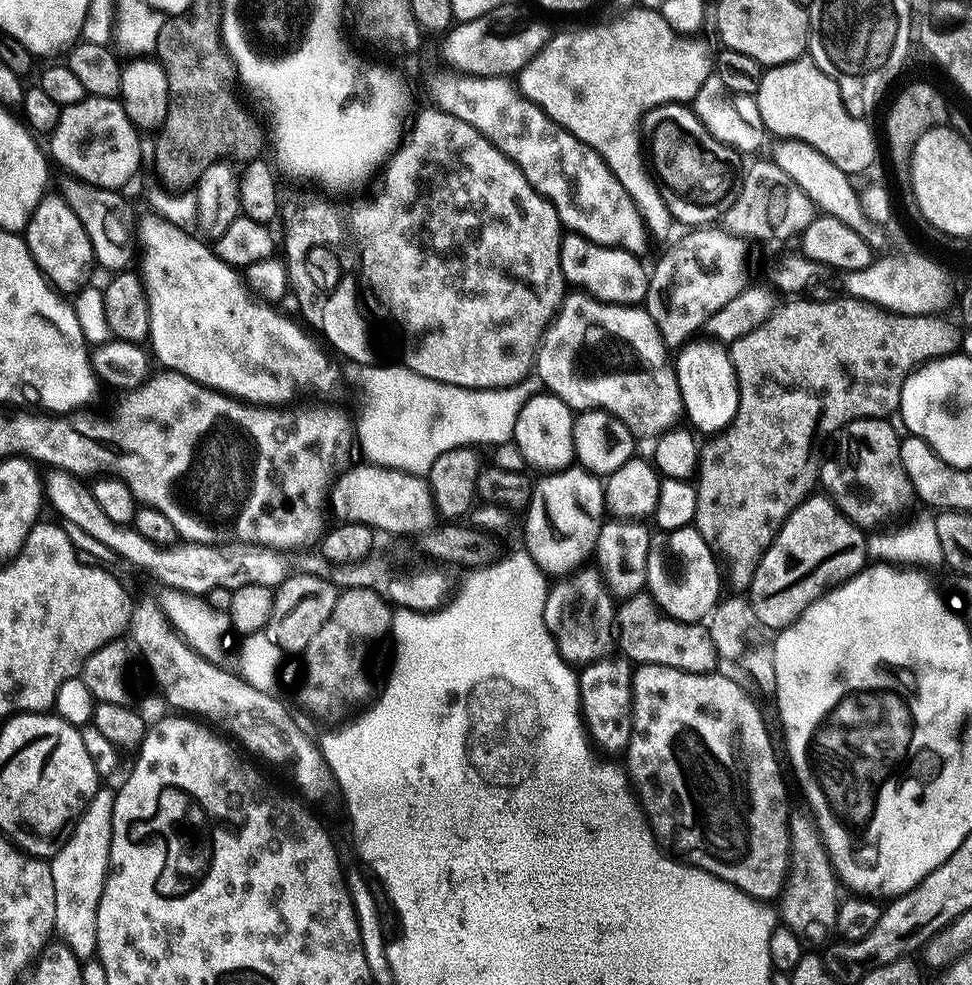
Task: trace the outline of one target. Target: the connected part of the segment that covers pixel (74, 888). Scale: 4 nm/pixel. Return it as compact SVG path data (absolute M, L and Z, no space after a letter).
M111 787L97 788L94 798L90 798L90 802L84 807L84 813L71 825L67 833L68 841L61 848L59 845L55 849L50 860L56 907L54 910L55 935L81 962L96 956L98 902L102 898L102 890L108 877L115 801L116 793Z

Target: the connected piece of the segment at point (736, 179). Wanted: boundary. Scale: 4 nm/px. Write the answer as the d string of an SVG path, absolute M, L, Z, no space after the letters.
M683 104L651 108L642 121L642 144L651 171L663 185L660 193L673 221L681 220L686 226L712 226L723 221L726 210L734 206L740 193L741 153L718 142L702 126L691 107Z

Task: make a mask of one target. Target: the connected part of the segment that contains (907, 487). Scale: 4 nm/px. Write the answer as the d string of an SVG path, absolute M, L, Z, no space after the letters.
M867 416L865 420L851 420L850 423L846 425L846 433L848 432L848 437L844 440L844 445L840 448L840 457L837 460L825 459L820 466L820 479L819 483L824 484L823 491L826 493L829 500L840 509L840 513L844 515L847 520L852 521L857 528L861 530L876 530L881 526L888 526L891 520L896 520L904 511L907 510L911 504L914 504L914 493L912 491L912 483L910 478L906 478L906 470L902 470L902 458L900 457L900 441L902 439L901 433L896 433L896 428L891 424L891 419L888 418L877 418L875 416Z

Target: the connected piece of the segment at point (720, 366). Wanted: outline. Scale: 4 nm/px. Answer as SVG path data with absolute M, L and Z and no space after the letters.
M700 338L684 344L675 353L676 377L682 394L684 416L687 423L697 433L715 434L723 432L728 427L728 423L732 421L738 410L740 401L738 382L736 381L736 371L732 365L731 351L715 339L698 339Z

